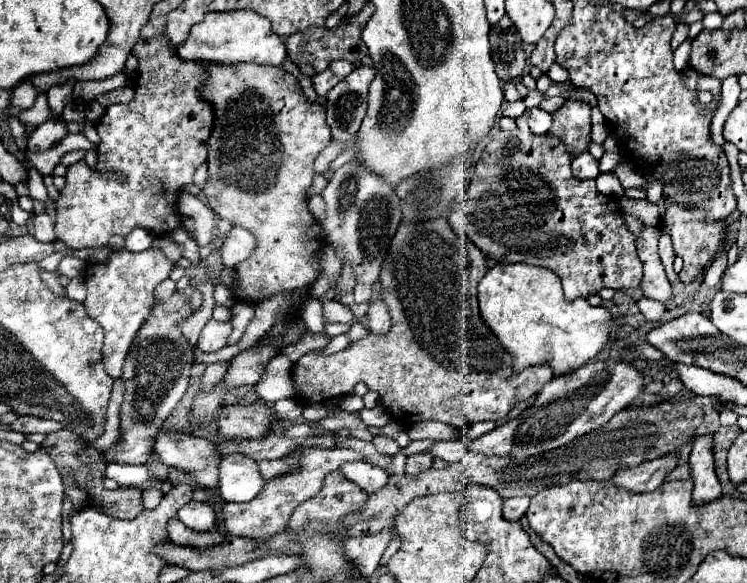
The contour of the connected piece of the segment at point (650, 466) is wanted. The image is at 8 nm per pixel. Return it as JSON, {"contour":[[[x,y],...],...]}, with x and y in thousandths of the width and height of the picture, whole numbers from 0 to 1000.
{"contour":[[[908,777],[889,780],[876,791],[865,791],[849,804],[827,804],[822,818],[814,825],[830,839],[846,842],[846,846],[862,846],[862,842],[876,842],[886,832],[886,822],[892,811],[897,811],[908,794]]]}

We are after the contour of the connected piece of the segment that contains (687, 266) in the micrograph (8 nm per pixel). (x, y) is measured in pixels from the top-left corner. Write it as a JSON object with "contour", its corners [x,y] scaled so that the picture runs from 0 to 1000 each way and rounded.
{"contour":[[[892,345],[892,372],[889,389],[897,396],[900,417],[902,417],[902,431],[908,441],[916,444],[916,461],[910,465],[910,482],[926,482],[940,461],[942,455],[956,441],[956,434],[967,424],[967,407],[969,407],[969,383],[967,379],[956,379],[956,383],[945,383],[942,365],[937,358],[913,358],[902,348]]]}

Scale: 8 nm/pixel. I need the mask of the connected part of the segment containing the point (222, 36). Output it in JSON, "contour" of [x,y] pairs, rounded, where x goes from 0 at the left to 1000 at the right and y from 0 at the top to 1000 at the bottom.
{"contour":[[[284,19],[276,22],[273,36],[262,39],[254,50],[252,67],[238,77],[238,98],[246,105],[265,105],[276,111],[319,111],[319,108],[343,108],[343,111],[367,111],[378,115],[383,105],[380,70],[364,57],[361,36],[340,19]]]}

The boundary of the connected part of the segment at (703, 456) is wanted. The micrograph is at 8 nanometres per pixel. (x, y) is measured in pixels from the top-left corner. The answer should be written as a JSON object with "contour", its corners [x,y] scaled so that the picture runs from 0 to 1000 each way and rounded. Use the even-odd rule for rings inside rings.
{"contour":[[[937,746],[924,777],[924,822],[929,828],[926,863],[948,863],[964,852],[964,828],[956,811],[953,746]]]}

